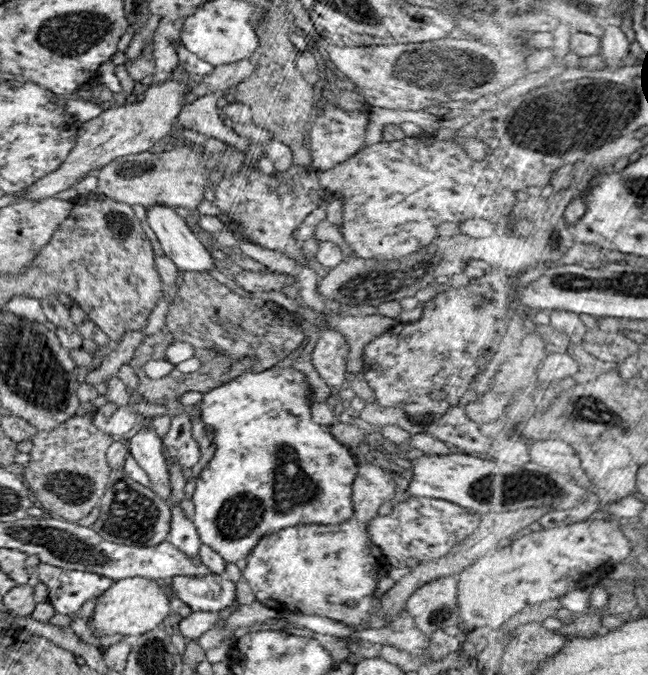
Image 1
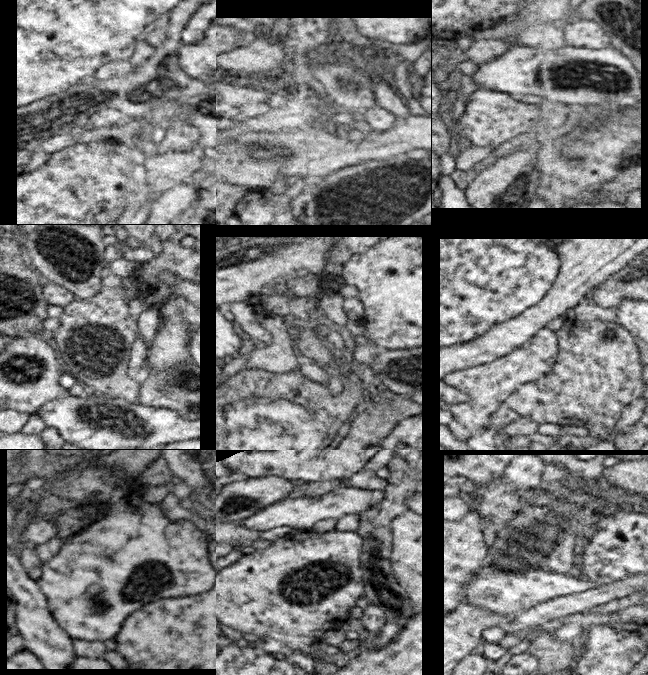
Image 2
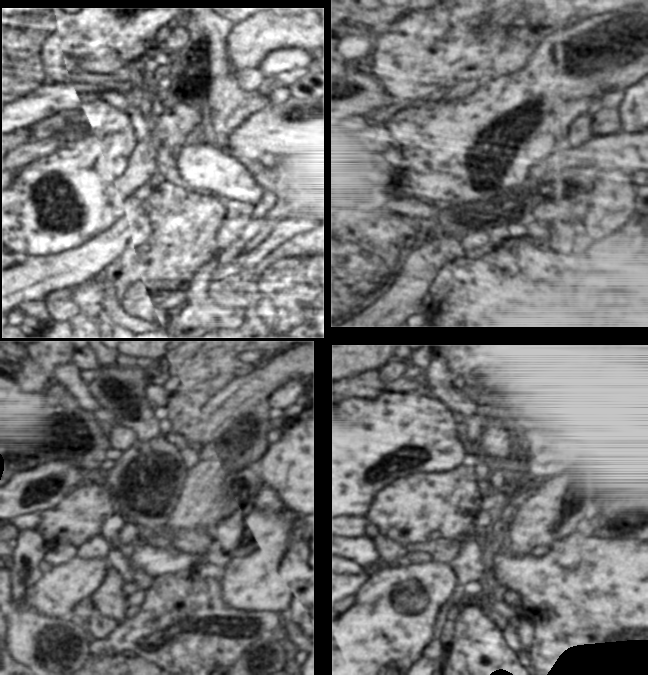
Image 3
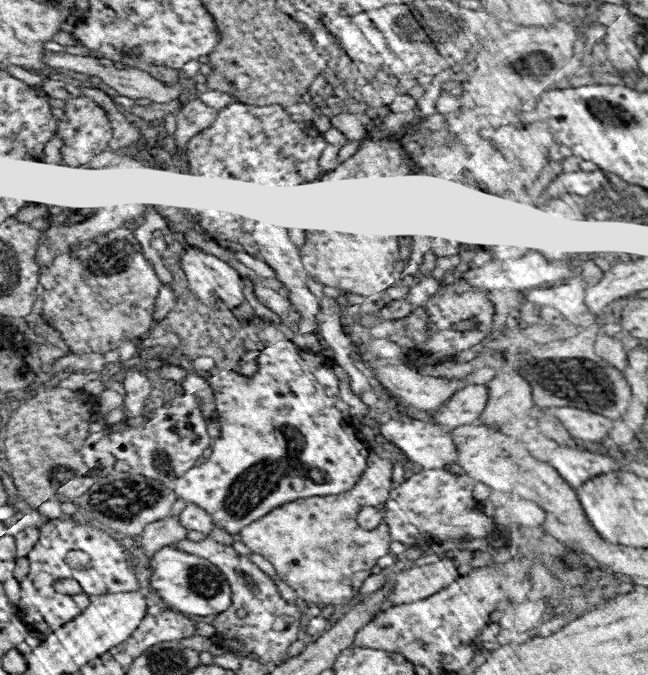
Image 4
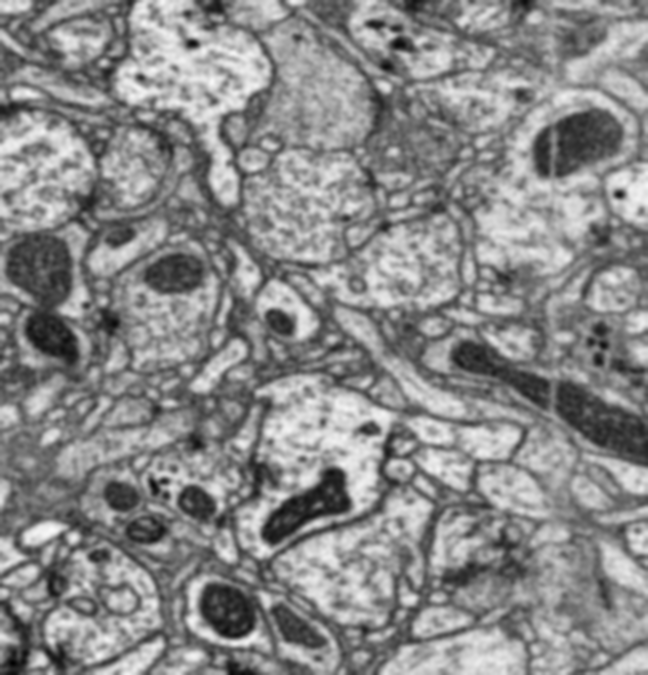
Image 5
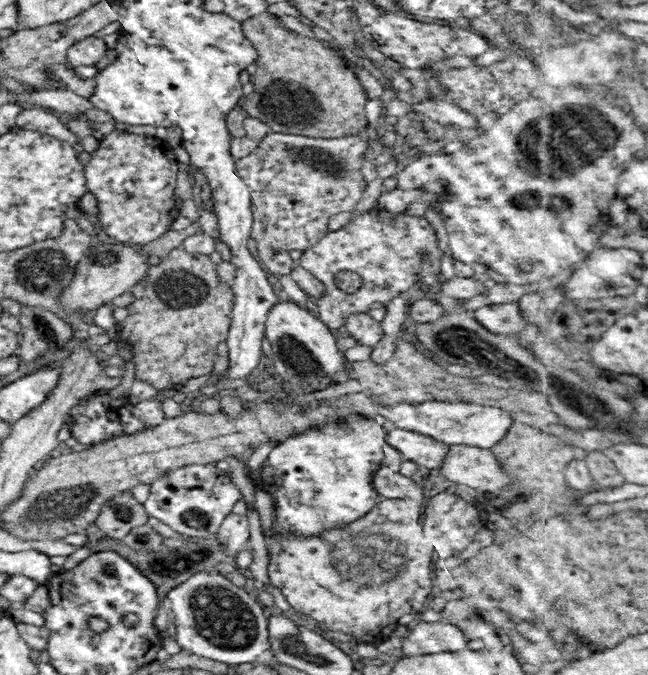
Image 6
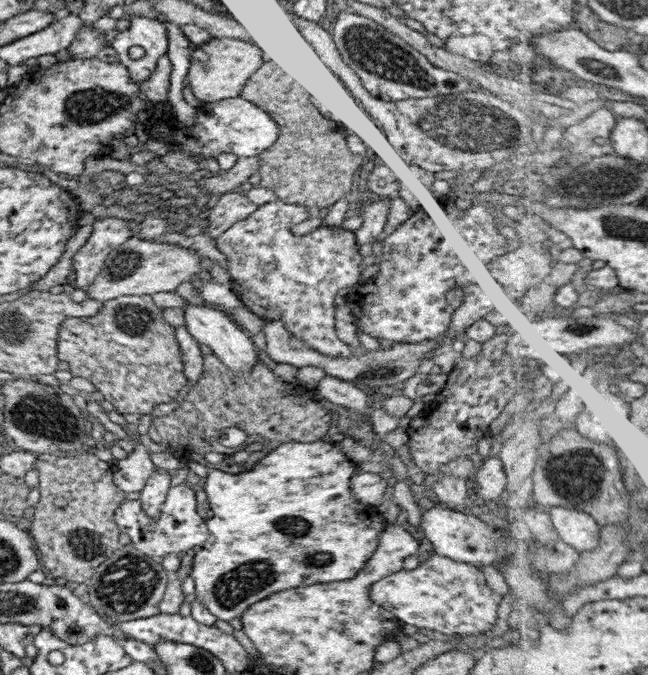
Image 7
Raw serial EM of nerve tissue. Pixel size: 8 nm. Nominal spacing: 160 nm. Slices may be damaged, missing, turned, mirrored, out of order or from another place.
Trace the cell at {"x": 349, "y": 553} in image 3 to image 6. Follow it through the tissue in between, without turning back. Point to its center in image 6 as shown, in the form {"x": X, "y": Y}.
{"x": 213, "y": 619}

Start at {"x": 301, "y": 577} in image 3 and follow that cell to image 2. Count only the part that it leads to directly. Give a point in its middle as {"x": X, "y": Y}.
{"x": 35, "y": 624}

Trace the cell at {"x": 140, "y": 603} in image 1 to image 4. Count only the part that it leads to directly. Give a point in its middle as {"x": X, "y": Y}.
{"x": 110, "y": 619}

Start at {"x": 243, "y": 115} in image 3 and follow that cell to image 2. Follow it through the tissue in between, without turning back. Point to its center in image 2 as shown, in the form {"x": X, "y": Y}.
{"x": 381, "y": 587}

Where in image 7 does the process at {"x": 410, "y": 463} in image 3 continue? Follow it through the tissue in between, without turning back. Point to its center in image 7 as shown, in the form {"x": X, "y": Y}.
{"x": 279, "y": 530}

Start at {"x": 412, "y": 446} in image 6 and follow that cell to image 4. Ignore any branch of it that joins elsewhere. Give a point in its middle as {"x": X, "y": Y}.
{"x": 433, "y": 448}

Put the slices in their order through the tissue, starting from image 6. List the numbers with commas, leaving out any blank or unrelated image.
6, 5, 4, 7, 1, 2, 3

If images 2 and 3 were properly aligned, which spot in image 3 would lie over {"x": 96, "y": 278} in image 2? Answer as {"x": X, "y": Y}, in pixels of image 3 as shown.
{"x": 147, "y": 411}

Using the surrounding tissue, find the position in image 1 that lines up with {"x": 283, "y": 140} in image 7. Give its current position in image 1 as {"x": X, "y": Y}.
{"x": 243, "y": 47}

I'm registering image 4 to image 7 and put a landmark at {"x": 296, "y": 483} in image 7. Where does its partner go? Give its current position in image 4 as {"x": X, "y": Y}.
{"x": 294, "y": 388}

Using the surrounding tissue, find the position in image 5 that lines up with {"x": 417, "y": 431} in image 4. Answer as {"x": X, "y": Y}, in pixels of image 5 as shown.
{"x": 458, "y": 460}

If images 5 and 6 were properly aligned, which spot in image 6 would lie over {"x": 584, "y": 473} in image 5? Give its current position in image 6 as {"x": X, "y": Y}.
{"x": 576, "y": 459}

